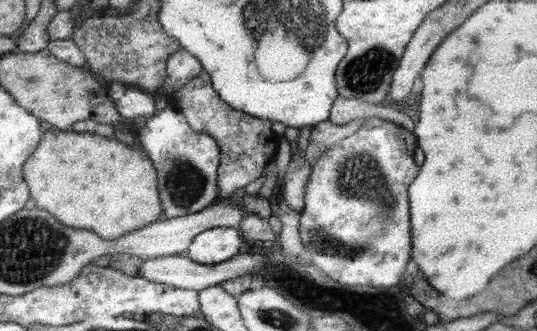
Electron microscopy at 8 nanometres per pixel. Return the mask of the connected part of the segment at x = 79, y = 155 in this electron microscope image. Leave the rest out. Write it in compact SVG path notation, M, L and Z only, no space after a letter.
M52 127L48 131L44 132L44 140L42 140L42 146L38 148L38 152L28 160L25 167L25 174L28 176L28 182L30 182L30 188L32 188L32 197L42 208L46 208L48 212L52 212L56 218L63 222L64 225L74 229L87 229L91 232L98 234L102 241L116 241L122 239L130 232L148 227L150 224L158 221L158 216L162 214L163 204L160 204L160 198L158 198L159 186L156 186L156 168L154 161L148 157L148 152L142 146L142 142L136 139L134 146L126 146L122 144L120 140L106 140L98 134L76 134L76 131L66 132L58 128Z

